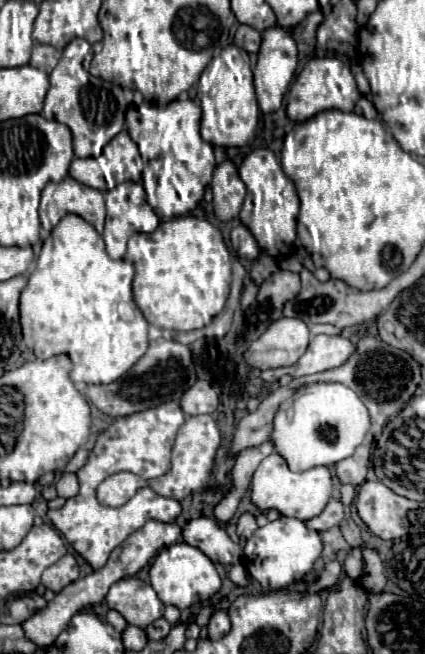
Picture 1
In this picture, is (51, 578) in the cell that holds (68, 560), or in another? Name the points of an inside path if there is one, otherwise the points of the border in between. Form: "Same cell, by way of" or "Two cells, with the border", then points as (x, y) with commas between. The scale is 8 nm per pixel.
Same cell, by way of (58, 570)

